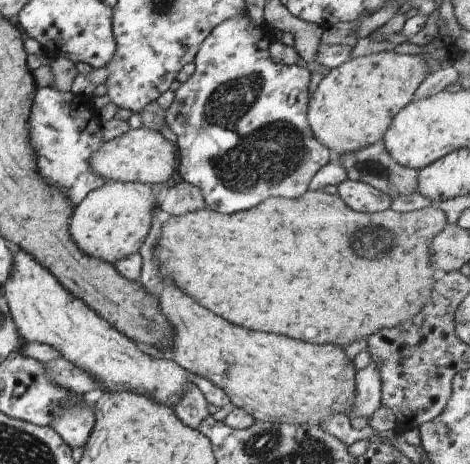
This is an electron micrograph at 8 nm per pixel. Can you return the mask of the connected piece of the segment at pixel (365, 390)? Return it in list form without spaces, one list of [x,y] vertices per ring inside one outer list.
[[[372,360],[364,370],[356,372],[355,382],[357,391],[350,417],[372,417],[383,406],[379,364]]]

